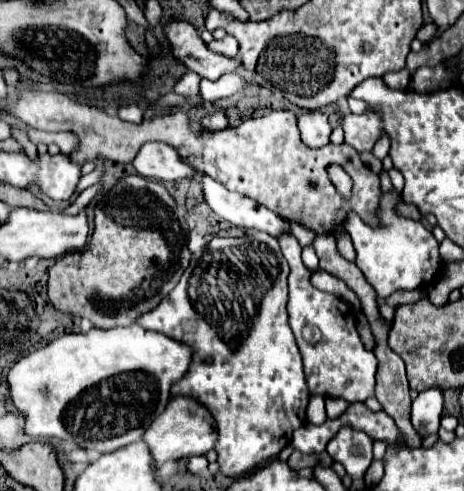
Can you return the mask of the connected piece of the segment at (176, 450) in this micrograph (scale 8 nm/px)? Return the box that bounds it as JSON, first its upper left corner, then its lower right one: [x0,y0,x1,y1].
[143,396,217,466]

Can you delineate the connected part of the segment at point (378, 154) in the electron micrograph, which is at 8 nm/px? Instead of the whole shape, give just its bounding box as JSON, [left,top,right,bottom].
[372,133,390,160]

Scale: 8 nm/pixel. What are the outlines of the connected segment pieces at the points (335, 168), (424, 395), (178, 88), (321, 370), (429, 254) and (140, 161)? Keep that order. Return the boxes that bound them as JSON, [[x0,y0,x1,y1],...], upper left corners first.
[[327,164,353,200],[411,386,443,434],[175,72,201,106],[277,232,377,404],[345,190,443,298],[133,142,195,182]]

